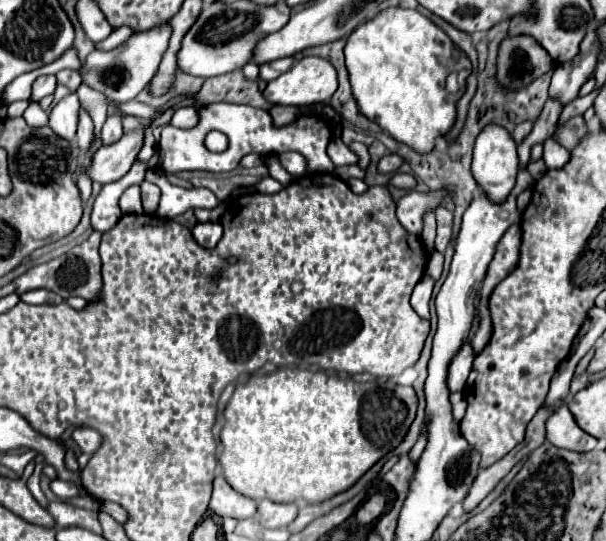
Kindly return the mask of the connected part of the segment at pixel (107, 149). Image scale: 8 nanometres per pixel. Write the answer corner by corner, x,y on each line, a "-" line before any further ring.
139,128
125,132
117,142
109,146
101,146
93,158
91,168
87,170
91,180
107,184
123,178
135,164
143,140
145,140
145,128

